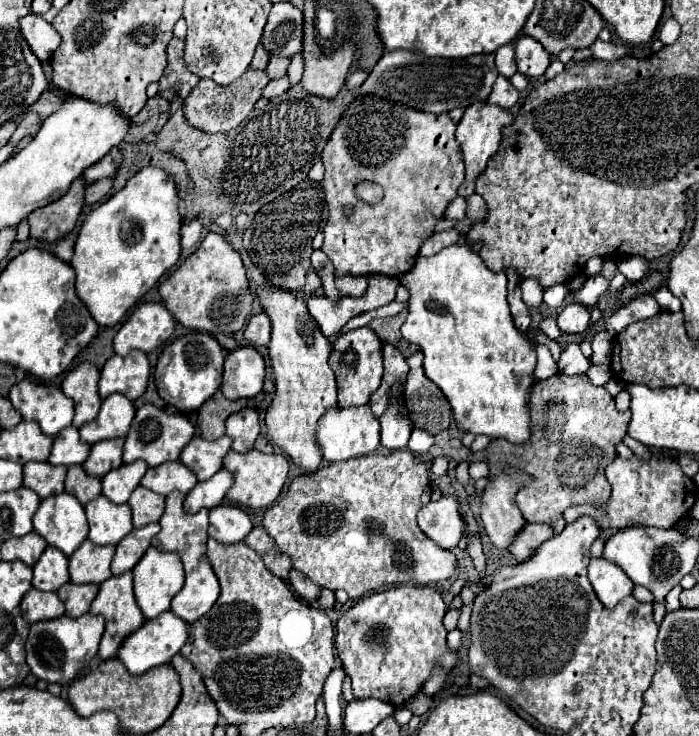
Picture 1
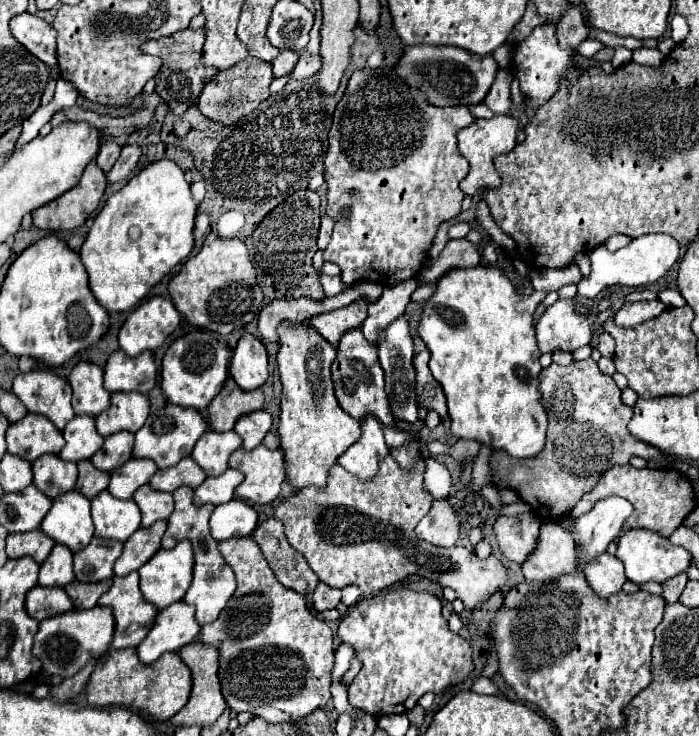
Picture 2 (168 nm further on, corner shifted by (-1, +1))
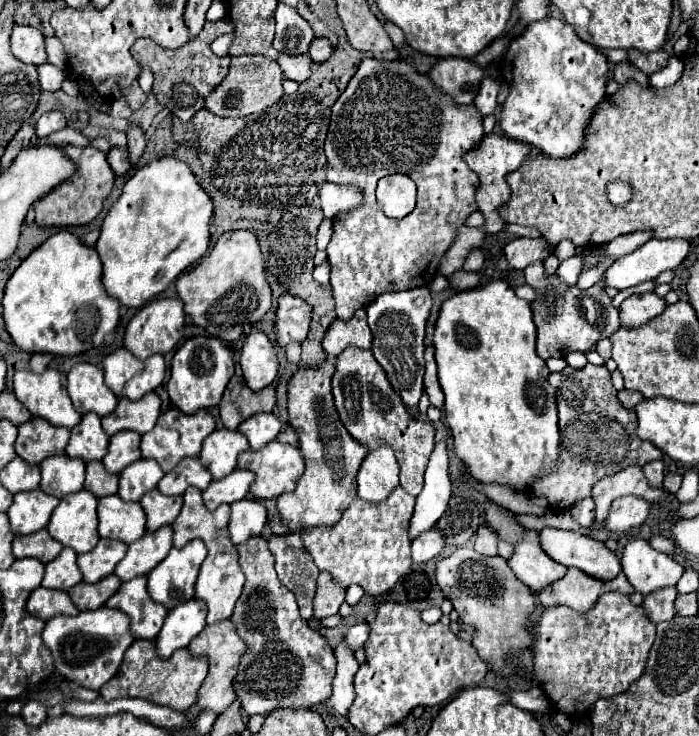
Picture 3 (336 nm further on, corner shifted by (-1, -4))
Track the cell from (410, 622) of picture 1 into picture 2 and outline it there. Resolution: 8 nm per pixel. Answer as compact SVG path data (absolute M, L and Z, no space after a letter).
M389 589L381 591L375 597L361 599L339 625L339 637L345 643L351 643L355 655L361 659L363 667L353 679L349 687L349 703L357 709L373 717L391 715L391 713L407 713L425 693L441 693L451 685L463 683L471 671L471 645L453 633L447 621L441 615L441 601L427 591L411 591L411 589Z

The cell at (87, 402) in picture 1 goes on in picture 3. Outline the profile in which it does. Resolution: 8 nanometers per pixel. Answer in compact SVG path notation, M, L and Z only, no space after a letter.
M75 364L69 374L67 374L67 392L73 400L73 406L79 414L95 412L97 416L107 416L115 410L117 406L117 396L105 386L103 382L103 370L93 364Z

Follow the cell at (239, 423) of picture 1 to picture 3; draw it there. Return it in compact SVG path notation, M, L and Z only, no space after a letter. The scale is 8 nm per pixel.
M255 414L253 418L247 418L241 422L239 432L247 436L249 446L253 450L263 448L267 442L275 440L281 430L281 422L277 420L275 414Z

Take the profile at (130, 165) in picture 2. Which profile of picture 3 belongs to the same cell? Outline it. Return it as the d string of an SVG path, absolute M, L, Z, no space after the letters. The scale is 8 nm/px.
M129 126L127 130L127 150L129 150L129 160L131 160L131 168L137 168L141 156L143 156L143 150L145 150L145 134L141 132L139 126Z

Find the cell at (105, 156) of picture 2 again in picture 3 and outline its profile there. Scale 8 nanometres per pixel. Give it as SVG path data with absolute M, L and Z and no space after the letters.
M111 148L107 152L107 160L109 160L109 166L115 172L115 176L123 176L129 170L129 158L127 158L125 148Z

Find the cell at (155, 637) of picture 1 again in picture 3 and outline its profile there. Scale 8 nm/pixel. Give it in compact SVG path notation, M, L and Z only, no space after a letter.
M195 598L175 606L155 638L155 648L159 658L169 658L175 650L187 648L187 644L205 628L205 604Z

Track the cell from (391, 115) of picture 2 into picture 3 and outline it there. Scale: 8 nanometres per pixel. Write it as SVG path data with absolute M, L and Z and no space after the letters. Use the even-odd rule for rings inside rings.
M365 58L359 64L357 74L333 104L331 126L325 140L327 180L333 184L353 184L365 192L361 208L341 212L333 218L333 238L327 246L327 260L331 264L337 318L349 320L355 310L365 308L373 298L377 298L377 294L431 284L443 252L455 238L457 226L461 226L465 218L477 210L475 186L479 186L479 178L463 162L463 152L475 148L481 138L483 116L477 106L457 106L449 96L441 94L441 90L433 86L429 76L417 74L407 62ZM395 172L407 174L417 184L417 206L403 218L389 218L381 214L375 200L377 180Z

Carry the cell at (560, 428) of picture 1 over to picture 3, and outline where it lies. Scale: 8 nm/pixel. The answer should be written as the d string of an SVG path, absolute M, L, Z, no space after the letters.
M587 364L581 370L565 366L557 374L549 374L549 384L555 388L557 412L559 412L559 460L553 472L539 476L529 492L543 496L551 510L569 510L575 502L591 496L591 488L597 480L615 474L617 470L645 462L659 460L663 456L651 442L637 438L637 416L633 410L625 410L617 400L611 374L605 366Z

